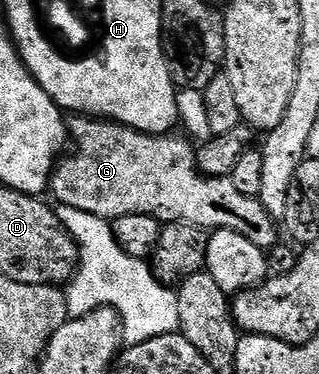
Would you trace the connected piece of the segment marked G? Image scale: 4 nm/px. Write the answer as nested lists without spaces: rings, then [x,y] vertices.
[[[76,117],[73,120],[70,123],[70,135],[74,143],[76,139],[76,152],[69,159],[64,157],[57,162],[50,184],[50,195],[57,199],[55,202],[59,206],[82,209],[82,213],[94,213],[109,221],[126,217],[126,213],[146,213],[160,220],[161,224],[189,223],[209,232],[224,228],[240,233],[263,249],[281,242],[277,220],[261,205],[259,198],[238,193],[231,178],[215,179],[201,175],[196,164],[196,147],[183,134],[147,135],[145,131],[135,131],[123,123],[95,117]]]

